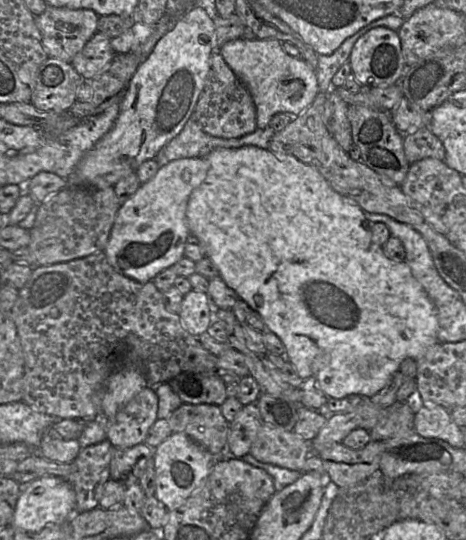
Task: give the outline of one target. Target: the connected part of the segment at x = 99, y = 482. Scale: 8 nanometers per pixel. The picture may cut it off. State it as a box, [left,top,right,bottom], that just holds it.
[66,439,115,513]

